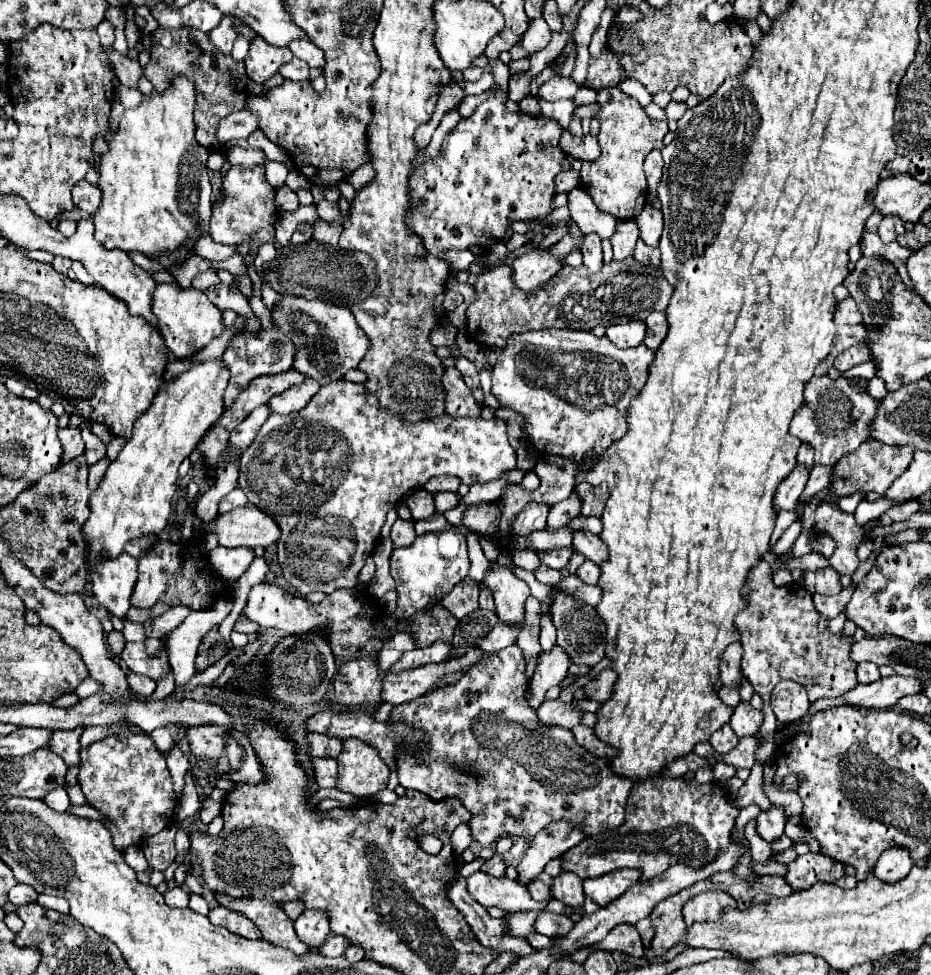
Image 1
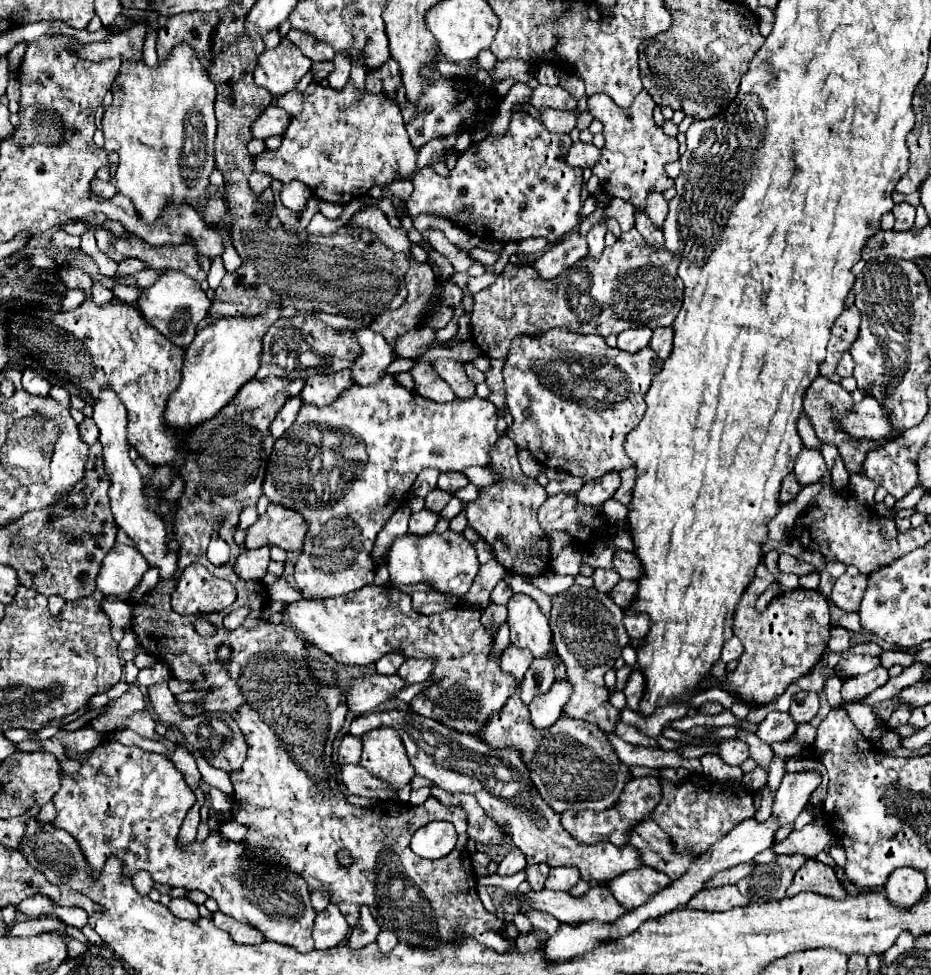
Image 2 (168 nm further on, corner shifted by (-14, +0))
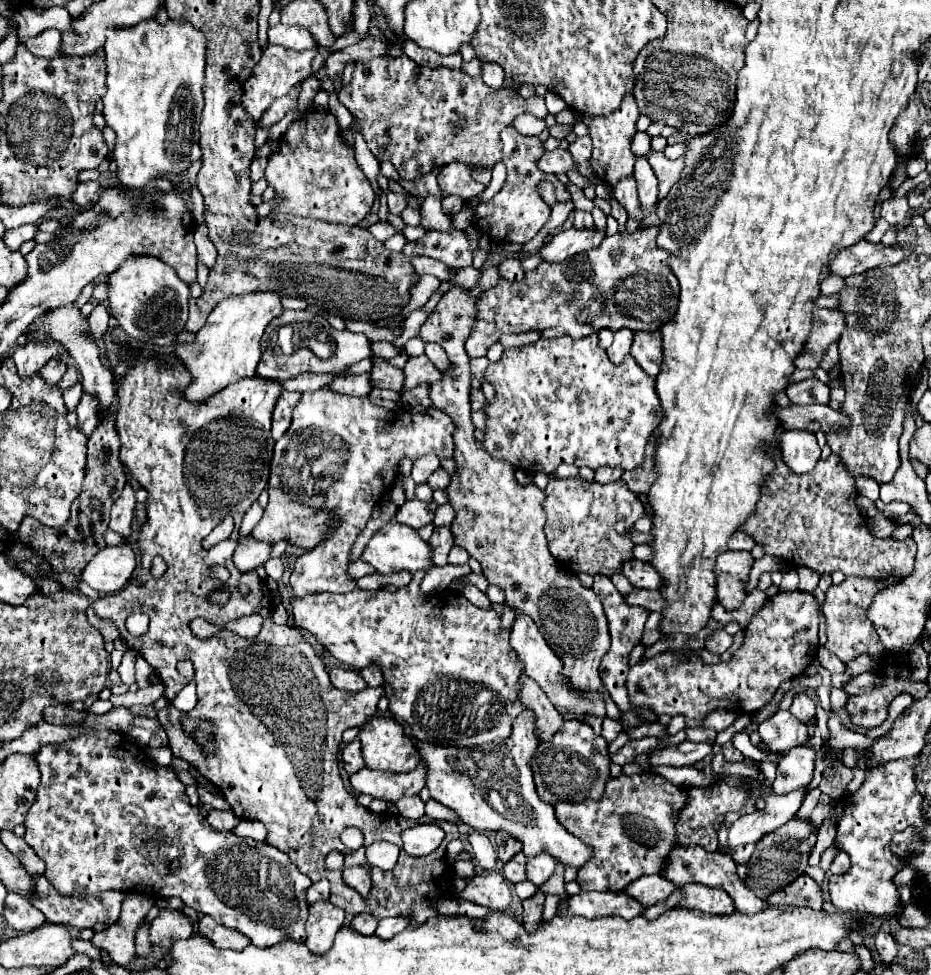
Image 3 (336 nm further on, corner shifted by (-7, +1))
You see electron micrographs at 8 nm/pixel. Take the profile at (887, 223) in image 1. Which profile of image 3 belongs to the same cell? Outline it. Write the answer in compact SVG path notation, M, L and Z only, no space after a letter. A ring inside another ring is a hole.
M889 198L881 204L881 218L887 220L891 226L899 226L909 214L907 198Z

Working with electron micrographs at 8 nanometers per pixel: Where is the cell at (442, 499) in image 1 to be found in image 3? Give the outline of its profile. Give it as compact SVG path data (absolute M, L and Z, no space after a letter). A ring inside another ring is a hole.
M449 504L439 506L437 512L435 512L433 524L435 524L435 526L449 526L451 522L453 522L453 510L451 510L451 506L449 506Z

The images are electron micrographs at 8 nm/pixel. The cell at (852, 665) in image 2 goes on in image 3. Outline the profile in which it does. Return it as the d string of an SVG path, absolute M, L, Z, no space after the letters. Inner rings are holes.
M819 648L817 660L819 660L819 664L821 664L825 670L829 670L831 674L841 674L841 672L845 672L845 664L843 664L837 656L833 656L833 652L829 652L829 650L825 650L825 648Z

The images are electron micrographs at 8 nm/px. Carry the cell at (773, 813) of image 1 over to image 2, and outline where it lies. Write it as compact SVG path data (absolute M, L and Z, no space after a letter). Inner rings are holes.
M816 771L804 773L786 773L780 789L774 797L774 815L778 817L780 825L794 823L800 811L806 807L810 793L820 785L820 775Z

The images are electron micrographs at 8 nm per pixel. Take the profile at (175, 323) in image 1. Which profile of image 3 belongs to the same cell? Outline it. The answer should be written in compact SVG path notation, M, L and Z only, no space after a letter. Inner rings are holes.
M131 256L121 268L109 274L107 286L111 314L131 338L141 342L141 350L155 352L155 346L163 350L175 344L175 334L179 334L187 322L189 286L177 278L171 266L153 256Z

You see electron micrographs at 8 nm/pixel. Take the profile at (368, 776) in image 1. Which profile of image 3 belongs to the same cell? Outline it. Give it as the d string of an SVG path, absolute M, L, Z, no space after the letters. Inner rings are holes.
M379 714L367 720L359 732L359 738L367 768L409 772L421 760L417 746L407 736L405 728L389 714Z

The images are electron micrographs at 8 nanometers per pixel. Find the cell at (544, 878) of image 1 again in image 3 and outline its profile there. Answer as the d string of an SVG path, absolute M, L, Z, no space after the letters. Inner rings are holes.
M517 852L517 856L513 856L513 860L509 860L505 866L503 866L503 876L509 880L509 882L521 882L525 880L525 854L523 852Z

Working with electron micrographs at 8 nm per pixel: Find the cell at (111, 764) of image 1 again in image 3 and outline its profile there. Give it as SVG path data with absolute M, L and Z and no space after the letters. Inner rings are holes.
M67 704L45 708L45 722L79 726L79 736L57 744L45 744L45 748L33 756L41 772L41 784L25 818L27 832L23 840L45 860L45 878L63 894L133 890L149 894L151 898L177 896L195 912L239 930L255 946L273 946L285 938L303 942L309 910L305 898L305 890L311 886L309 876L301 874L285 852L267 842L213 830L199 808L191 806L185 786L171 768L149 764L139 746L121 734L107 734L107 728L89 728L83 724L85 714L87 712L77 712Z

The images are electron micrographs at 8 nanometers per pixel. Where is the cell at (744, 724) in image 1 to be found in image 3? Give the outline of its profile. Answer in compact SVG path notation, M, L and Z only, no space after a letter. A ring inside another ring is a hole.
M779 710L773 718L759 724L761 740L775 752L787 752L793 746L801 746L809 738L807 724L793 718L787 710Z

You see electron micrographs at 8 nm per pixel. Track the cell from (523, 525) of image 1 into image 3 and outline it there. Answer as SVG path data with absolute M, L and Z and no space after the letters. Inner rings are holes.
M549 478L549 484L545 488L547 500L545 500L545 512L547 512L547 522L545 522L545 534L549 540L549 550L551 554L567 566L569 572L573 574L605 574L613 576L615 572L621 572L625 560L633 558L633 540L631 540L631 530L635 528L635 522L645 516L643 502L625 488L623 480L613 482L613 484L597 484L597 482L587 482L583 478Z

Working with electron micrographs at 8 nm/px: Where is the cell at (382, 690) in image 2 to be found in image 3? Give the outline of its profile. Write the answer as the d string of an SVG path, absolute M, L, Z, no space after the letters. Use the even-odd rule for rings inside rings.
M329 668L329 680L335 688L339 690L349 690L349 692L359 692L365 688L365 680L353 672L353 670L341 670L341 668Z

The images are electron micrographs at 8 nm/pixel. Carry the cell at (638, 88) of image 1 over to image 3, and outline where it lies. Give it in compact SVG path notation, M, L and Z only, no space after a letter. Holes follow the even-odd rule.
M637 132L632 140L631 149L636 156L646 156L651 148L651 138L646 132Z

